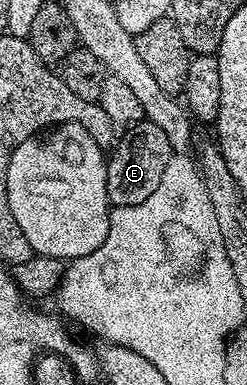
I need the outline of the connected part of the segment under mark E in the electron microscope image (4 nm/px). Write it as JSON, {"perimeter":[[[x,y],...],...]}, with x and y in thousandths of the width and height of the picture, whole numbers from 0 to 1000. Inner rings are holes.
{"perimeter":[[[591,309],[559,314],[478,358],[433,408],[433,519],[453,535],[587,527],[587,517],[636,496],[636,475],[652,475],[652,452],[696,395],[668,340],[652,340],[636,319]]]}

